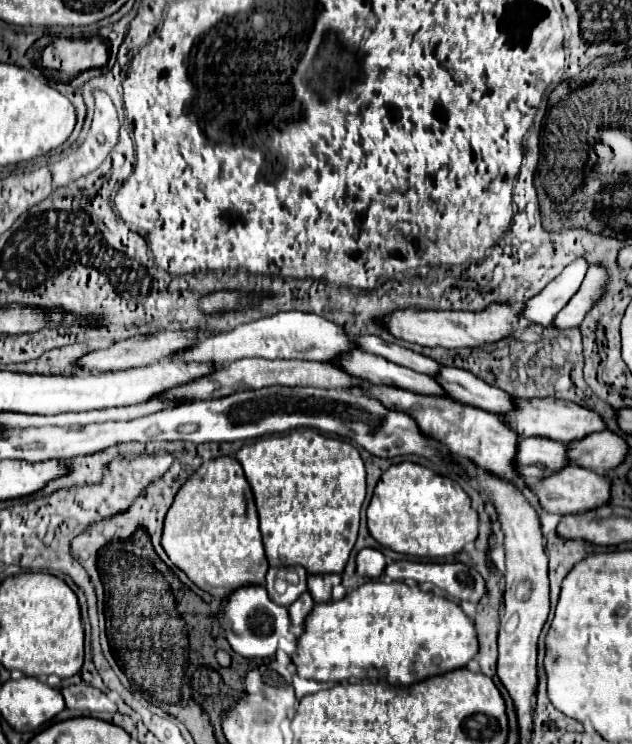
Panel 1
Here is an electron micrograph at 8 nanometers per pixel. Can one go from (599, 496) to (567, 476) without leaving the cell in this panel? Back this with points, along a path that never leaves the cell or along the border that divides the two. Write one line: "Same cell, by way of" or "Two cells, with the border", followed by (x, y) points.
Same cell, by way of (585, 487)

